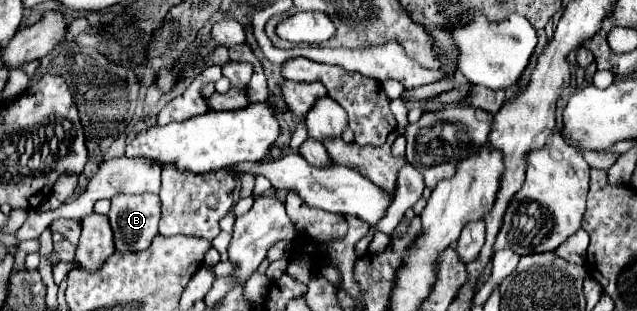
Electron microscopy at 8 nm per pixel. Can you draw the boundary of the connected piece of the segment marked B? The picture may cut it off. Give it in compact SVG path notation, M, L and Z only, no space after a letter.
M116 195L108 217L118 251L144 251L158 235L158 195Z

